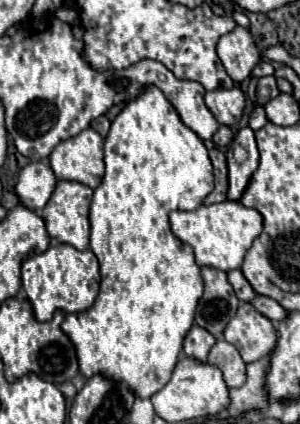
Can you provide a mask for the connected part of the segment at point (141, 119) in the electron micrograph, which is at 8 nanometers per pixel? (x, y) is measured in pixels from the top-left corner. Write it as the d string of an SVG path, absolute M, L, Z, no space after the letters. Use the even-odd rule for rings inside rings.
M148 85L142 89L142 93L128 101L122 111L116 115L116 119L112 121L110 125L110 131L104 139L104 165L106 165L106 173L102 177L102 183L94 189L94 195L92 195L92 203L90 203L90 249L94 251L94 255L98 257L100 261L100 275L102 275L102 281L100 281L100 293L94 301L94 305L86 311L78 311L78 313L68 313L64 323L62 323L62 331L70 337L70 341L74 343L76 347L76 353L78 353L78 363L80 363L80 373L84 377L92 377L96 373L102 373L110 379L118 379L118 381L124 381L128 383L138 397L152 397L156 391L160 391L178 359L180 359L180 353L182 353L182 341L186 337L186 333L190 331L192 323L194 323L194 311L198 305L198 299L202 297L202 291L204 291L204 285L202 285L202 277L200 277L200 267L196 265L194 261L194 251L190 245L182 243L170 229L170 221L168 221L168 215L172 211L192 211L196 207L202 205L204 197L214 189L214 169L212 169L212 163L210 163L210 157L208 157L208 149L204 147L202 139L198 139L198 135L186 127L180 119L180 115L176 113L176 109L172 107L172 103L164 97L164 93L154 87L154 85Z

